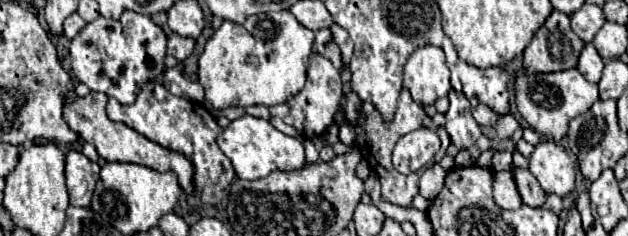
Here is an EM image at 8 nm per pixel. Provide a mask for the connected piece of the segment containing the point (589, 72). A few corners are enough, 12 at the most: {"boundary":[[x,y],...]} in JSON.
{"boundary":[[586,44],[578,60],[580,74],[590,82],[602,76],[600,54]]}

